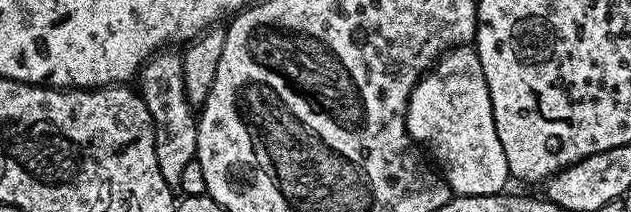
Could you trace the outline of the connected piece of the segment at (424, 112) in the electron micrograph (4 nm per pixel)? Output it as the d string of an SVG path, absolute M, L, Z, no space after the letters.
M460 46L444 52L435 67L419 79L407 107L407 134L414 143L426 149L433 160L435 155L434 163L454 195L498 196L506 189L503 187L509 181L511 171L505 162L505 150L501 150L501 138L497 138L489 86L474 47Z

